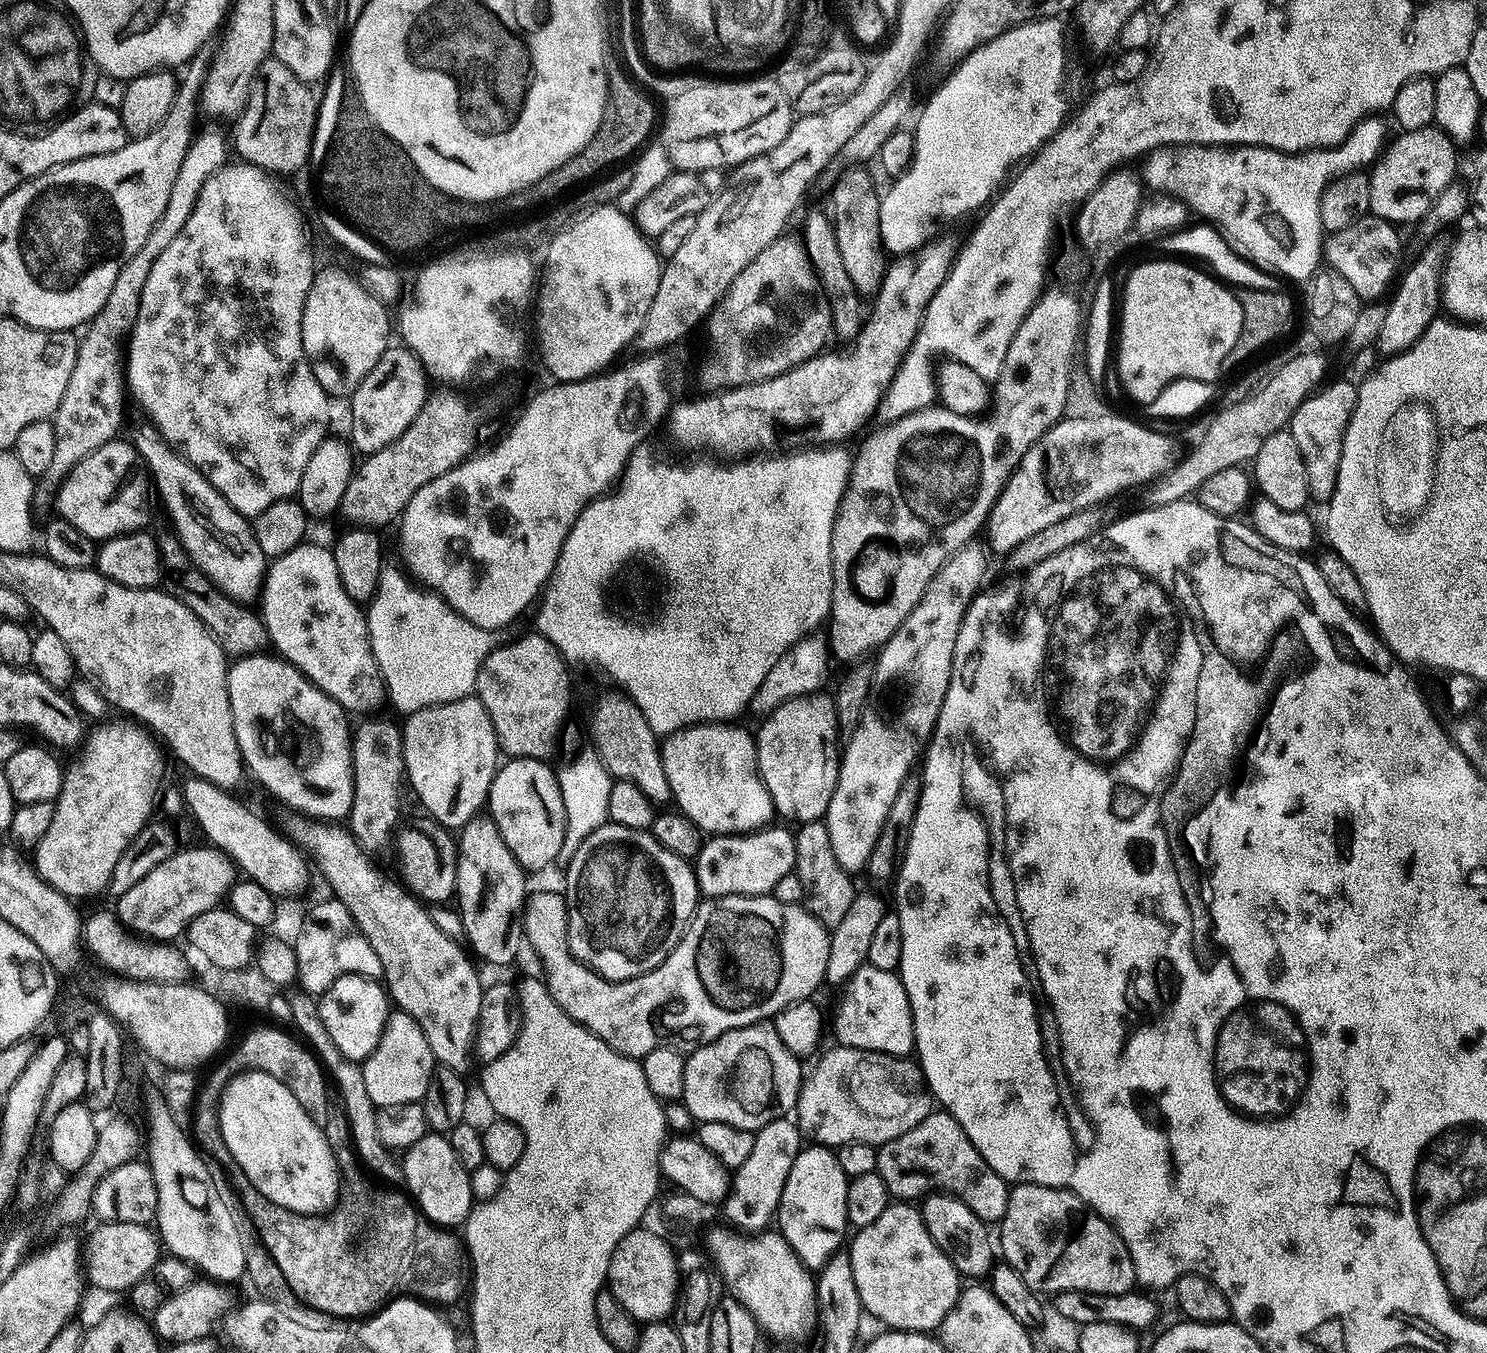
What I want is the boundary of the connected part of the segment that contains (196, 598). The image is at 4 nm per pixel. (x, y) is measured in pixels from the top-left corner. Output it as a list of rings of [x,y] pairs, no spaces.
[[[185,570],[175,577],[170,585],[173,596],[178,597],[184,605],[195,614],[208,628],[208,633],[222,646],[225,654],[232,658],[260,654],[269,647],[268,627],[263,619],[251,611],[251,607],[242,606],[232,600],[223,589],[213,584],[211,578],[199,570]]]

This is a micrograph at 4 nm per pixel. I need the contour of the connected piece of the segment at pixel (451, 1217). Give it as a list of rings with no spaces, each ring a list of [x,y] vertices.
[[[425,1134],[407,1148],[403,1156],[402,1180],[408,1183],[407,1191],[417,1209],[436,1226],[463,1225],[474,1207],[472,1177],[458,1160],[458,1154],[454,1154],[447,1135]]]

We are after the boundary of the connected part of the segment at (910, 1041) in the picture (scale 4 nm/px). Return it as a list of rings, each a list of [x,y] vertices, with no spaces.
[[[865,963],[863,968],[852,976],[846,986],[848,1000],[840,1004],[840,1013],[836,1016],[836,1036],[845,1048],[861,1048],[863,1052],[878,1052],[882,1056],[899,1056],[908,1058],[913,1055],[916,1047],[914,1038],[914,1022],[908,995],[896,972],[878,970],[873,964]]]

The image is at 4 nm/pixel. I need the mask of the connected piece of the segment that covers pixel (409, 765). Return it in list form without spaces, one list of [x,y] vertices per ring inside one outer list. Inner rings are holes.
[[[475,695],[464,696],[454,702],[435,704],[411,713],[403,721],[404,734],[404,769],[406,780],[416,791],[420,804],[440,824],[459,830],[469,824],[473,818],[487,805],[488,791],[492,779],[496,776],[498,761],[502,753],[500,743],[496,741],[496,731],[490,722],[490,714],[486,706],[477,700]]]

